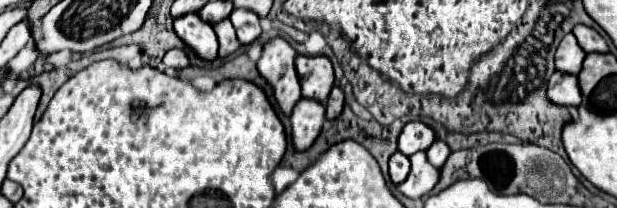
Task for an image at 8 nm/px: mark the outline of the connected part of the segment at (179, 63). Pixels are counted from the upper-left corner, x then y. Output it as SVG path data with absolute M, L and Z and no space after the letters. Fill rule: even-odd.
M172 49L172 51L168 51L168 53L164 55L162 63L166 63L166 67L170 67L170 69L184 69L184 67L190 65L186 53L180 51L180 49Z

